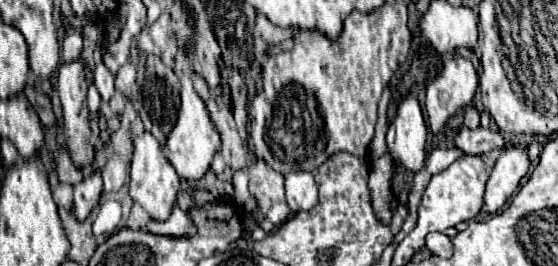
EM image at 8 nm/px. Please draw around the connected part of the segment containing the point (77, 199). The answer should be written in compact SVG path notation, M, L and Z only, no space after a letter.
M100 173L86 177L80 185L74 187L74 209L72 209L72 213L78 221L84 221L90 215L90 211L96 207L98 199L100 199L100 193L102 193Z

